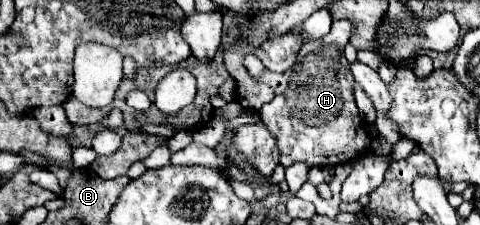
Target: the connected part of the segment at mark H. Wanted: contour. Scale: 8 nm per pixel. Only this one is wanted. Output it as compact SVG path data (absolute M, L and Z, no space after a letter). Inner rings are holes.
M335 20L331 24L331 32L321 40L307 40L301 46L297 62L293 68L277 74L263 66L263 62L247 54L243 58L243 66L247 68L249 76L271 84L275 90L273 102L265 104L259 110L261 122L269 128L269 132L277 138L281 150L281 164L287 168L297 160L303 160L311 166L325 166L327 164L327 150L333 148L333 140L341 140L341 164L351 162L363 150L369 148L371 138L363 120L359 118L359 110L353 98L353 74L349 62L345 60L343 48L349 44L355 26L349 20ZM305 148L315 148L307 156ZM321 148L321 150L319 150ZM299 152L299 154L297 154Z

